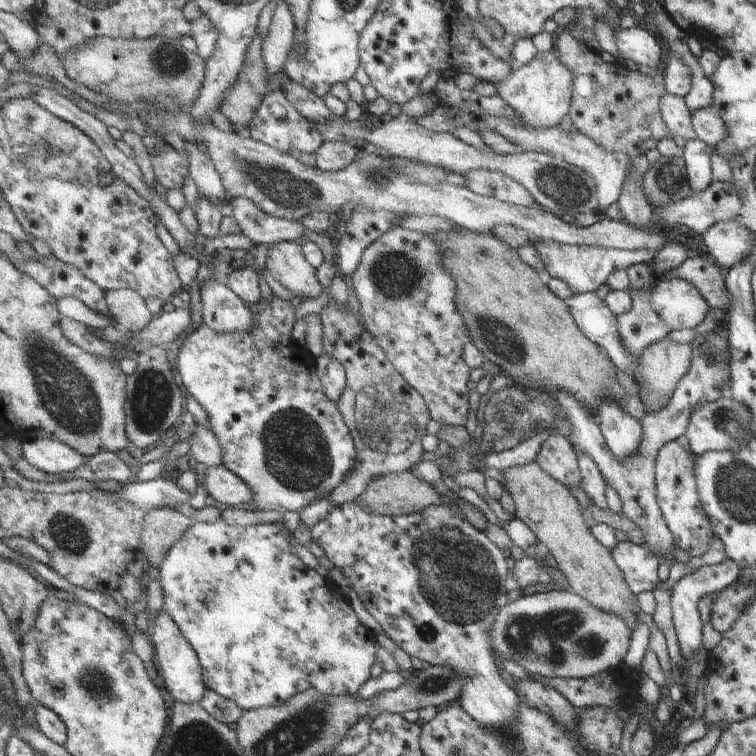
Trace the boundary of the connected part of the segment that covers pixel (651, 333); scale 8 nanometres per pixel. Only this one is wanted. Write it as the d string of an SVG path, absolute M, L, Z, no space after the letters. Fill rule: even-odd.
M628 288L632 300L629 312L617 316L619 338L631 354L640 352L651 342L661 340L671 332L649 304L649 288Z

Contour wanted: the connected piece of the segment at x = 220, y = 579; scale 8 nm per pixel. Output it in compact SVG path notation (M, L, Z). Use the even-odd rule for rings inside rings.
M221 517L215 522L197 521L197 524L187 530L183 534L183 538L169 550L159 568L158 577L161 579L161 586L163 586L166 598L164 609L177 622L183 636L189 640L197 652L204 670L205 686L217 694L237 702L239 708L243 708L244 711L267 708L267 706L281 706L289 698L293 698L297 692L311 687L315 687L323 694L345 694L345 692L359 694L359 690L365 686L365 682L369 682L371 668L377 662L375 633L359 622L359 618L357 618L355 610L351 608L351 604L347 602L347 598L328 579L319 574L318 568L309 568L303 564L301 558L297 558L293 554L291 542L289 542L291 534L291 530L284 523L241 527L227 524Z

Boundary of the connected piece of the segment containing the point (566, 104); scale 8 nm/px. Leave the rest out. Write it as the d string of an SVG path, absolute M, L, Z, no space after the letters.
M555 48L539 52L527 64L519 66L507 80L494 83L497 95L519 114L525 128L555 128L571 108L573 74L561 64Z

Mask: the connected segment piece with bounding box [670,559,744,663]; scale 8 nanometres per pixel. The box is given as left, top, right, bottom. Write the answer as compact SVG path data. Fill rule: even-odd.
M725 559L716 565L700 566L694 572L683 575L671 588L670 606L673 628L683 662L690 662L694 653L703 648L701 644L702 623L697 613L697 602L705 594L722 590L739 576L743 566L737 566L733 560Z

